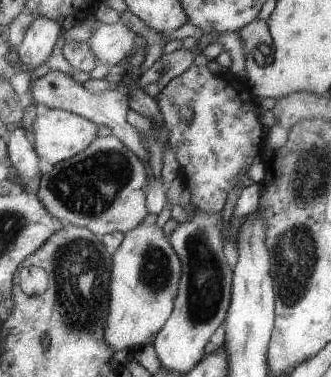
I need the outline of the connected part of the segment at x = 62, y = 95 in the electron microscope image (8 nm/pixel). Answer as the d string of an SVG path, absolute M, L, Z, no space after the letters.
M54 70L32 79L26 99L31 100L34 104L46 106L48 109L75 113L93 121L96 125L108 126L111 134L118 137L131 152L135 153L136 157L139 157L139 160L148 162L148 152L141 135L126 119L126 114L129 112L127 96L117 86L112 85L109 89L97 95L90 94L80 83L75 82L70 75L63 73L62 70Z

